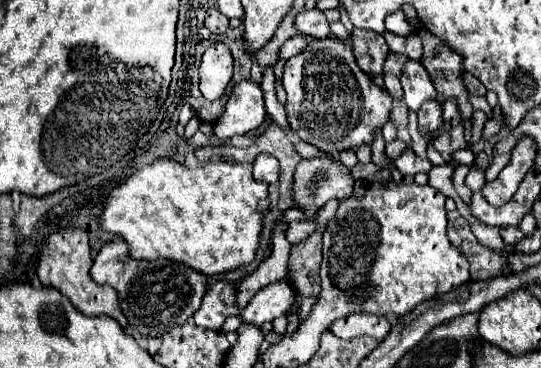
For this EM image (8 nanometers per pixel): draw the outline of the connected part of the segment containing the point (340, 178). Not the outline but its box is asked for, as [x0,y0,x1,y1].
[291,154,355,220]

